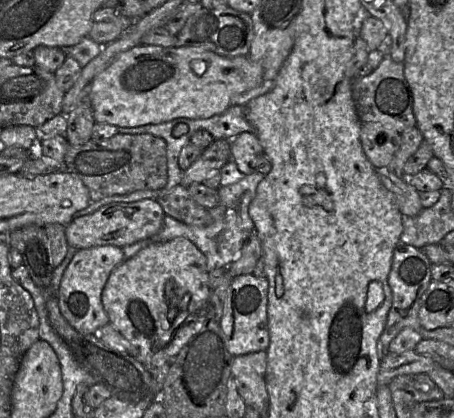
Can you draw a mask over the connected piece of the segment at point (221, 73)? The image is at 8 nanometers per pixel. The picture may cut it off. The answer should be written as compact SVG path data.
M139 45L117 55L92 83L88 100L95 121L117 127L160 124L177 118L203 119L225 112L234 95L245 93L263 81L262 66L247 55L227 58L199 47Z

